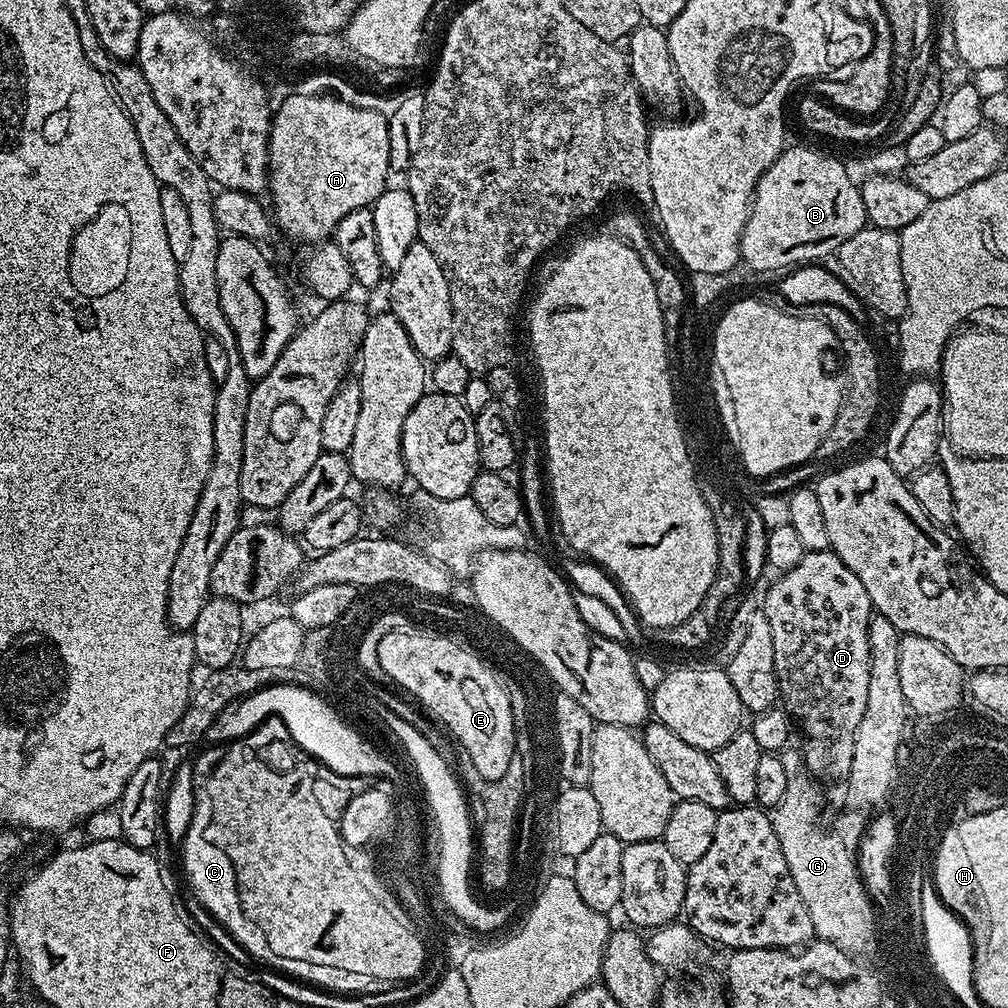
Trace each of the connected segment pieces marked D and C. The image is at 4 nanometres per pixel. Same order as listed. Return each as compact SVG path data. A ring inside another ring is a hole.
M834 551L826 552L805 552L802 562L798 566L783 569L780 576L768 588L768 593L764 596L764 608L762 614L766 622L770 622L770 634L774 637L774 666L776 667L776 680L780 684L778 693L782 701L782 708L789 717L794 721L795 727L800 727L804 731L804 748L802 755L804 765L808 767L809 773L817 781L836 780L843 781L846 774L850 773L850 762L854 762L854 734L858 730L858 725L862 722L862 714L866 714L866 697L870 691L870 622L874 615L874 609L870 602L870 594L866 594L866 586L862 586L858 574L838 558Z
M211 824L198 836L198 832L186 834L181 843L182 864L189 877L193 897L211 915L213 919L242 944L246 951L252 955L266 960L269 956L271 945L269 944L268 932L264 932L264 924L248 912L248 904L244 904L244 884L240 884L240 868L236 868L236 860L228 856L228 848L216 840L216 832L212 832Z

